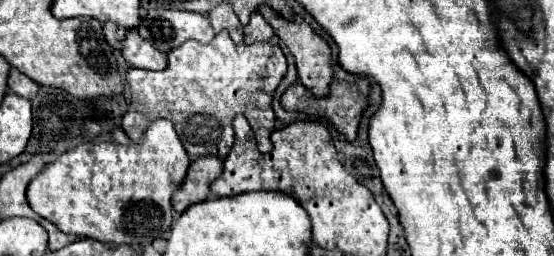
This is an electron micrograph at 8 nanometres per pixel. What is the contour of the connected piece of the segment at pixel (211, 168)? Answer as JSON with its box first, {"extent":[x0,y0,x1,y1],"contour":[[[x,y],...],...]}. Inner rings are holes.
{"extent":[172,155,222,213],"contour":[[[206,155],[198,157],[190,163],[188,173],[180,187],[172,195],[172,207],[176,213],[182,213],[186,207],[204,201],[210,195],[208,185],[220,175],[222,169],[222,159]]]}

